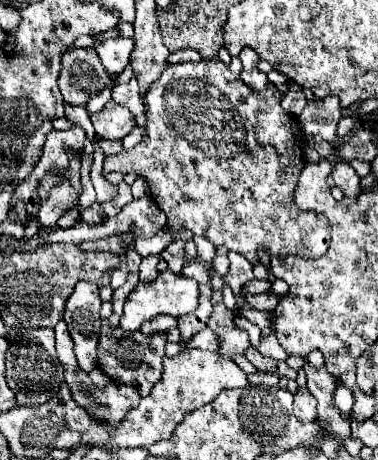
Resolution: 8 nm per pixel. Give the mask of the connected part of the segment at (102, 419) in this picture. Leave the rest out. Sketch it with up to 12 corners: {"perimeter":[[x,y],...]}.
{"perimeter":[[67,323],[55,347],[71,397],[101,425],[119,429],[139,404],[135,385],[101,389],[77,367]]}

